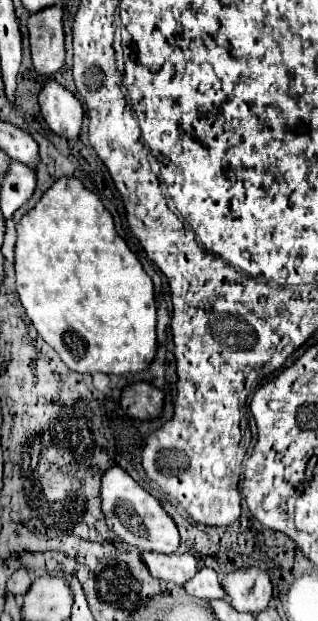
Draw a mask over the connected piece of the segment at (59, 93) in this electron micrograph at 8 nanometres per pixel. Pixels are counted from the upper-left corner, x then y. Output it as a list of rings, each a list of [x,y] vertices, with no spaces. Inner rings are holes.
[[[50,81],[40,91],[38,101],[44,121],[56,135],[64,139],[78,139],[84,121],[84,109],[66,87]]]

